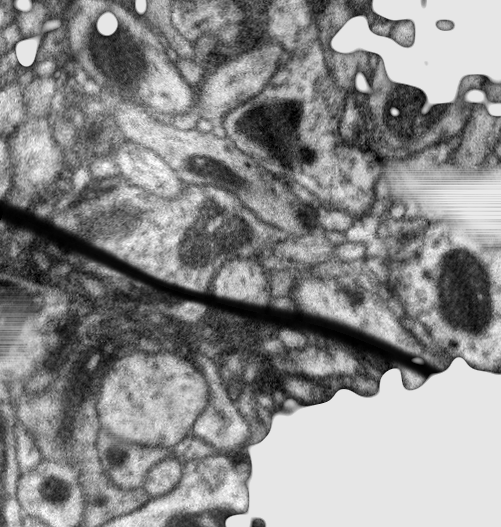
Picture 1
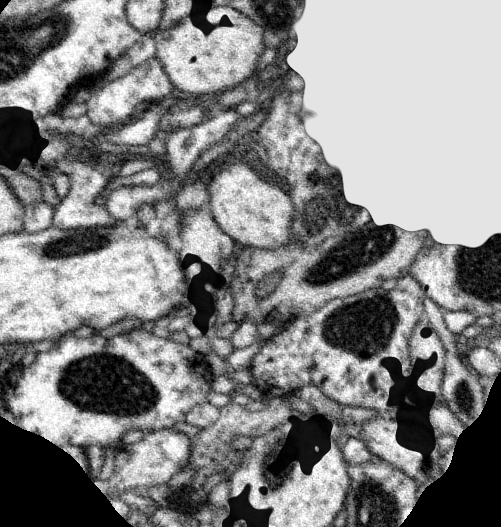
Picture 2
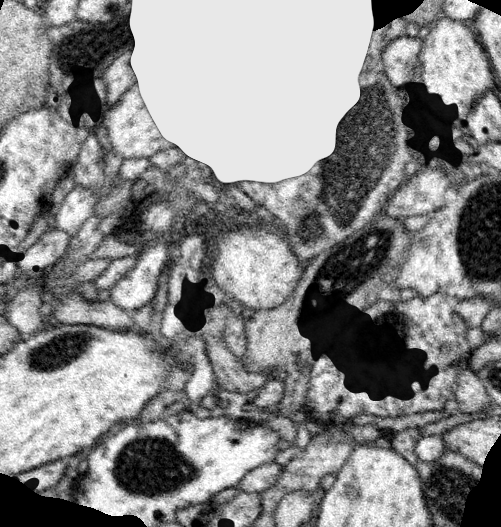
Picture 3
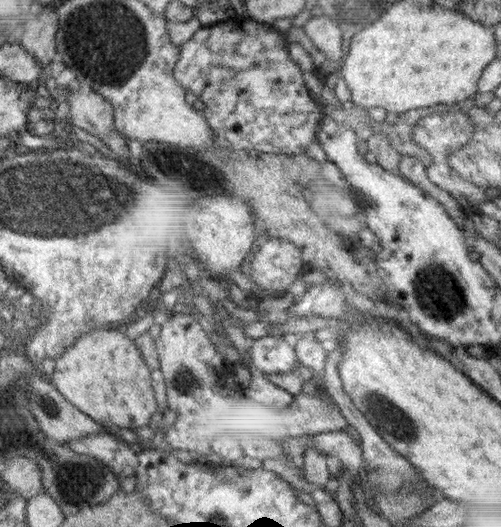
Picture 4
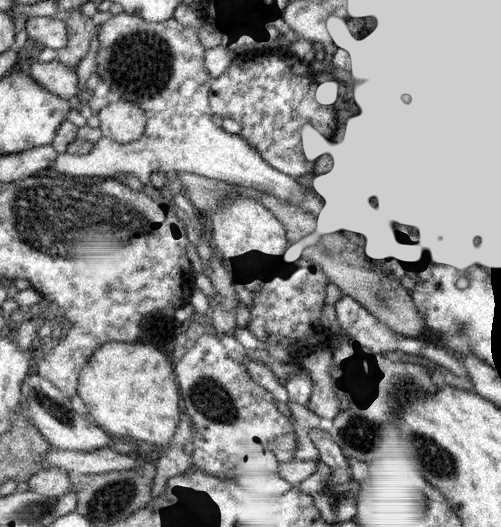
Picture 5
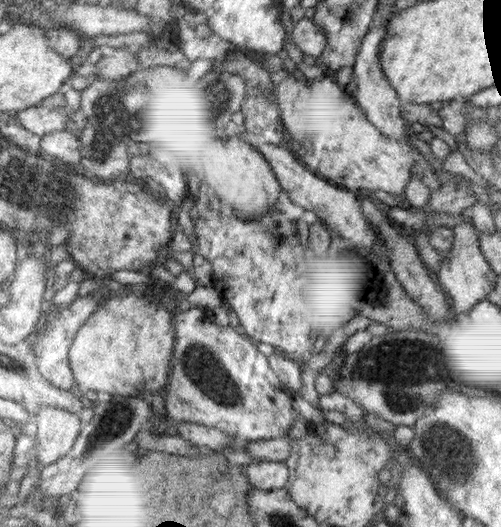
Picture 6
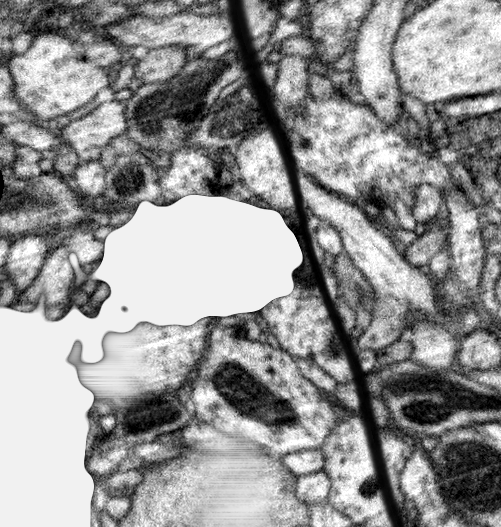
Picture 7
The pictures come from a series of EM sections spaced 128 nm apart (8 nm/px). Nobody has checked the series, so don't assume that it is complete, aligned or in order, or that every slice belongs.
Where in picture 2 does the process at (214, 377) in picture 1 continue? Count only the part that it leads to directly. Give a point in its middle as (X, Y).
(114, 104)

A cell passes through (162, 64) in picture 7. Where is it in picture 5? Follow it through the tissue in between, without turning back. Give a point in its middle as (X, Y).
(122, 122)

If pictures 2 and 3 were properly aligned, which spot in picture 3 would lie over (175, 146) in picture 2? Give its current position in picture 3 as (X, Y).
(151, 216)

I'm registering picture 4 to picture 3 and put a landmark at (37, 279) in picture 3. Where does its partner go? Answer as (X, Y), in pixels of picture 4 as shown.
(306, 445)

